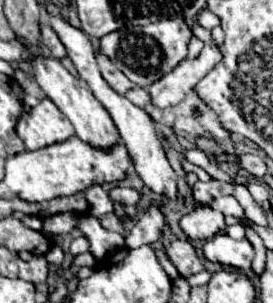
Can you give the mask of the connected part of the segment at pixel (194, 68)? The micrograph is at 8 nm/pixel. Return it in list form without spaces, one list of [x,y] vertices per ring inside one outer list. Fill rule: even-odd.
[[[195,26],[193,34],[205,42],[205,48],[201,50],[201,54],[193,60],[191,58],[181,60],[181,64],[177,64],[177,68],[173,68],[173,72],[165,74],[161,80],[153,82],[149,88],[151,100],[159,108],[179,104],[185,98],[185,94],[191,88],[195,88],[197,82],[201,78],[205,78],[221,62],[221,48],[215,42],[215,38],[211,36],[211,30]]]

